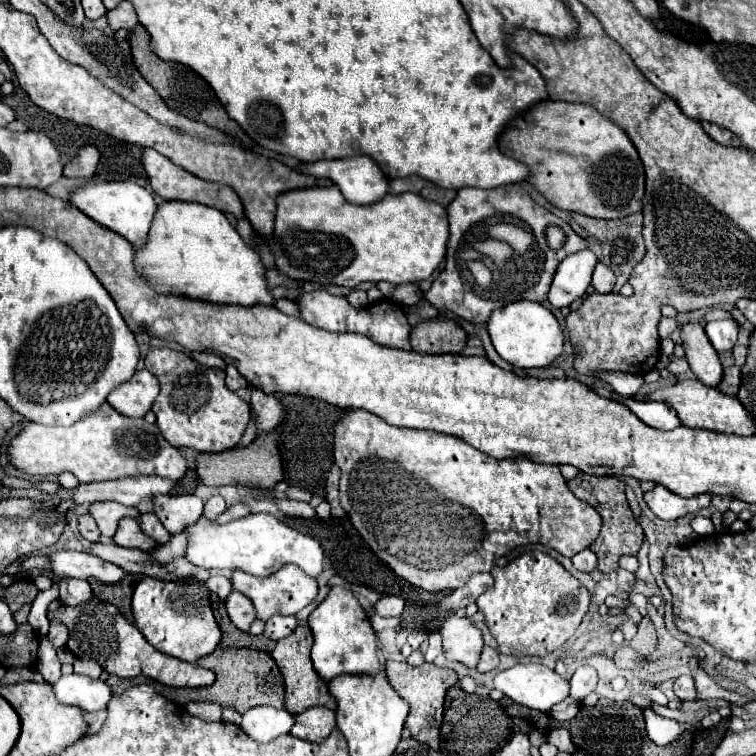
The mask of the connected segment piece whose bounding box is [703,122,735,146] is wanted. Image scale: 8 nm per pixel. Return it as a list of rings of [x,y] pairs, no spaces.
[[[703,122],[703,130],[705,130],[715,142],[719,142],[719,144],[733,146],[733,142],[735,142],[735,138],[733,138],[733,134],[731,134],[729,130],[725,130],[725,128],[721,128],[721,126],[715,126],[715,124],[711,124],[711,122]]]

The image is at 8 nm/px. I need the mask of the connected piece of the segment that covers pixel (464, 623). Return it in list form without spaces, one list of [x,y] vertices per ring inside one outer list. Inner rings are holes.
[[[447,616],[439,630],[443,638],[443,652],[447,660],[461,662],[467,668],[475,668],[483,650],[483,634],[465,616]]]

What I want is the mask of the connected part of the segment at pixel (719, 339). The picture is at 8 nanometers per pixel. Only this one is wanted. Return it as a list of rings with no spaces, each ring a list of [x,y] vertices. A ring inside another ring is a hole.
[[[733,318],[711,320],[711,322],[707,322],[705,332],[707,332],[711,344],[715,346],[715,350],[725,352],[725,350],[731,350],[735,346],[737,334],[739,334],[739,324]]]

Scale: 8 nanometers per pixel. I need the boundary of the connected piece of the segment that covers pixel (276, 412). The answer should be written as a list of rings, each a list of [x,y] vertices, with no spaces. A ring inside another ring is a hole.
[[[255,390],[251,396],[251,406],[257,414],[257,434],[273,430],[283,420],[283,406],[271,394]]]

